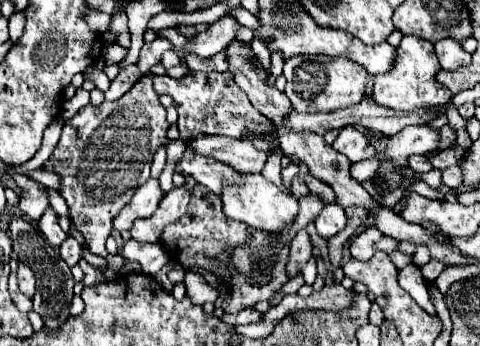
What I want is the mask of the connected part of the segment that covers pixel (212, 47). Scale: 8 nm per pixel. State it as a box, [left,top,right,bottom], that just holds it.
[178,16,238,66]

